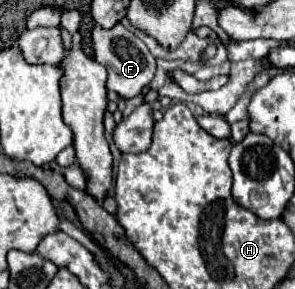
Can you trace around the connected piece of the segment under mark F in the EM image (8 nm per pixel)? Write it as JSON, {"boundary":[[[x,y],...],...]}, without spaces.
{"boundary":[[[116,24],[110,30],[104,30],[100,26],[94,26],[92,30],[92,48],[94,48],[94,58],[108,70],[108,90],[118,92],[122,98],[134,98],[140,94],[144,86],[150,84],[156,72],[156,60],[146,48],[146,44],[134,36],[128,28],[122,24]]]}

